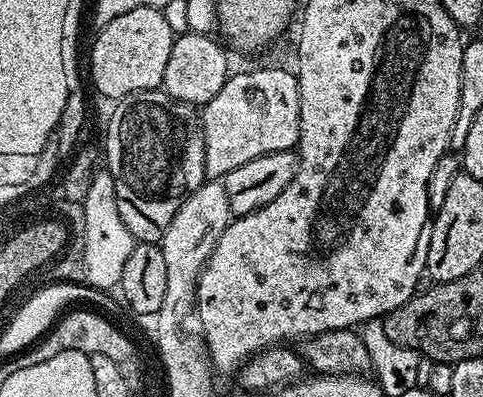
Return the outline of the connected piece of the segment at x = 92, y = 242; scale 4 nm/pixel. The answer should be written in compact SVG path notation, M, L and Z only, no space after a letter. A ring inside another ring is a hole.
M101 169L93 176L91 190L84 202L83 238L85 280L88 286L98 289L116 288L123 277L123 265L127 265L127 257L131 257L135 246L133 234L123 225L123 217L119 217L119 201L115 197L115 181L108 169Z

